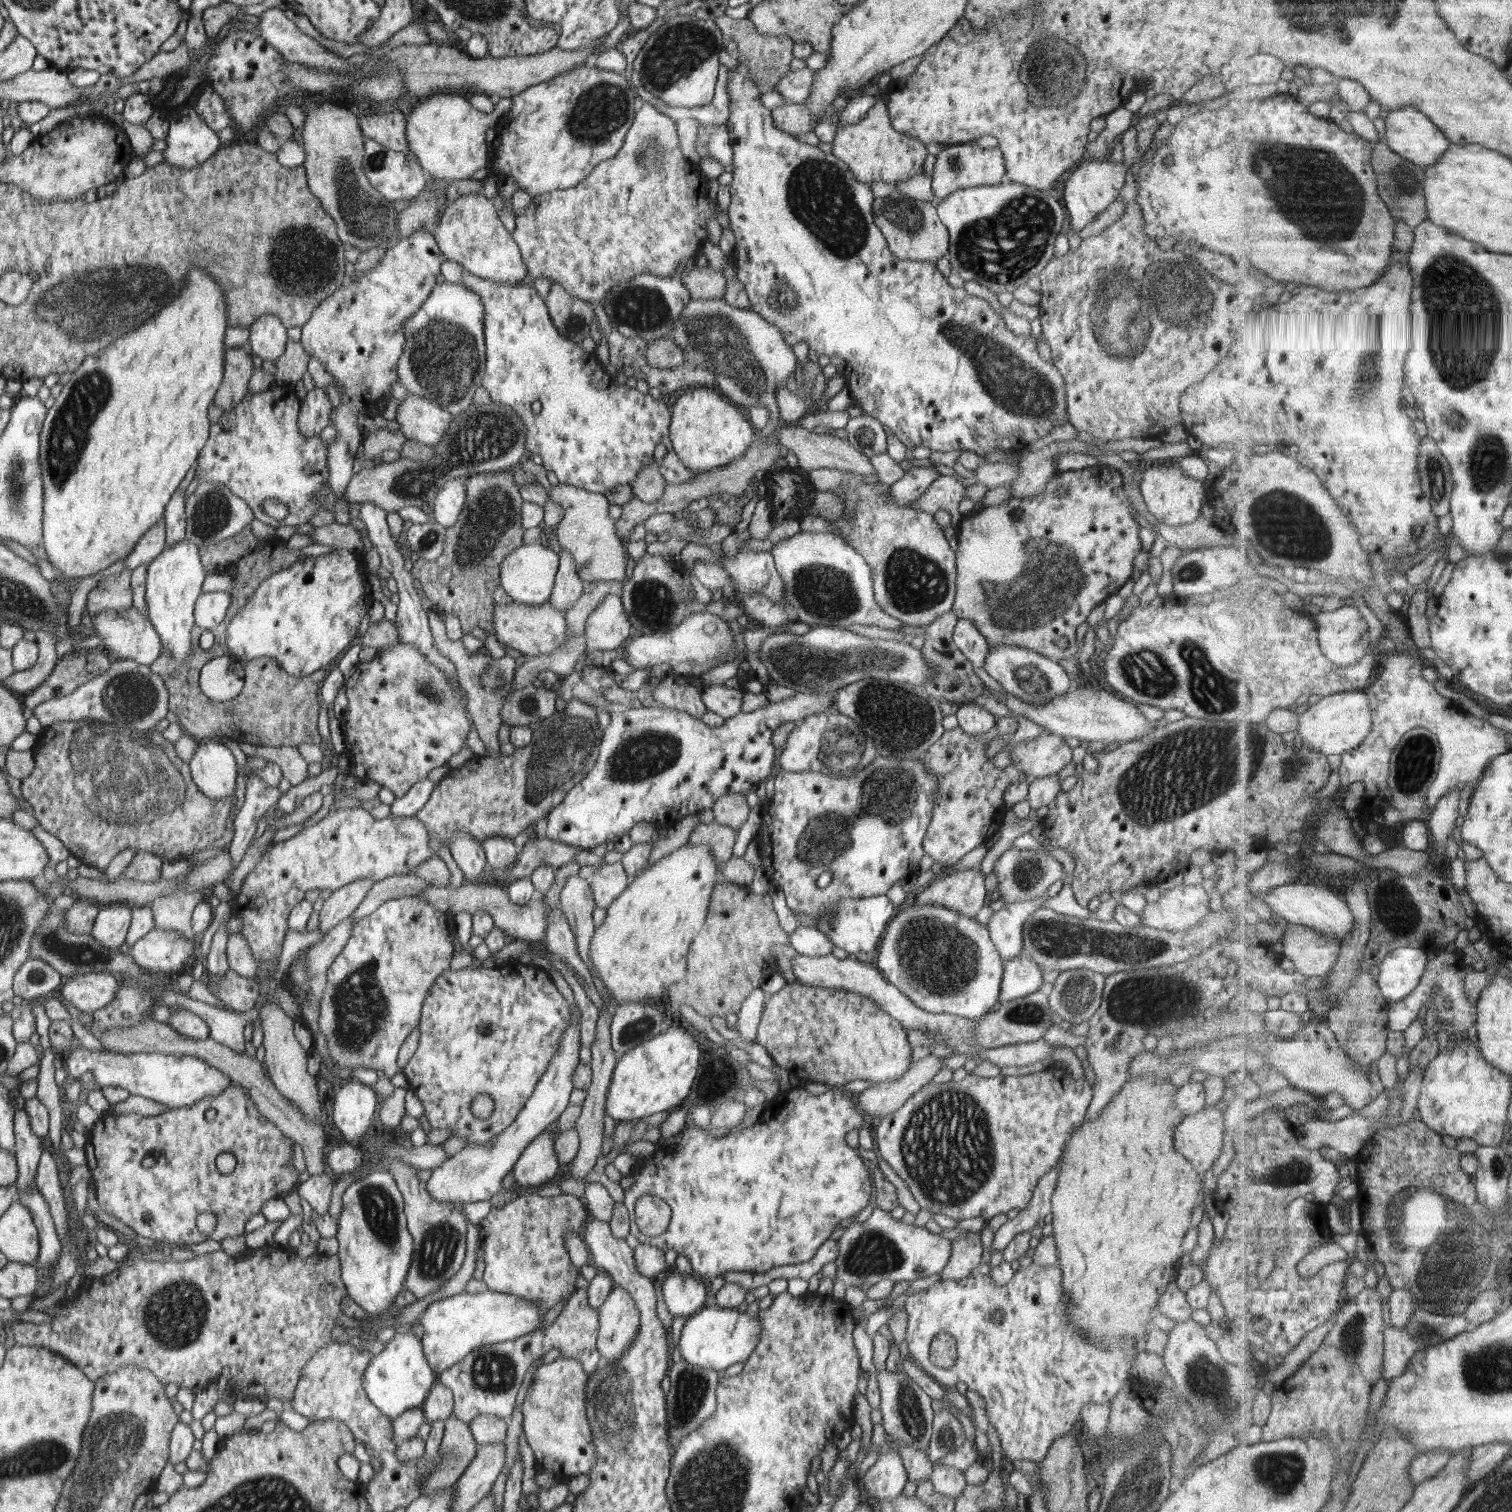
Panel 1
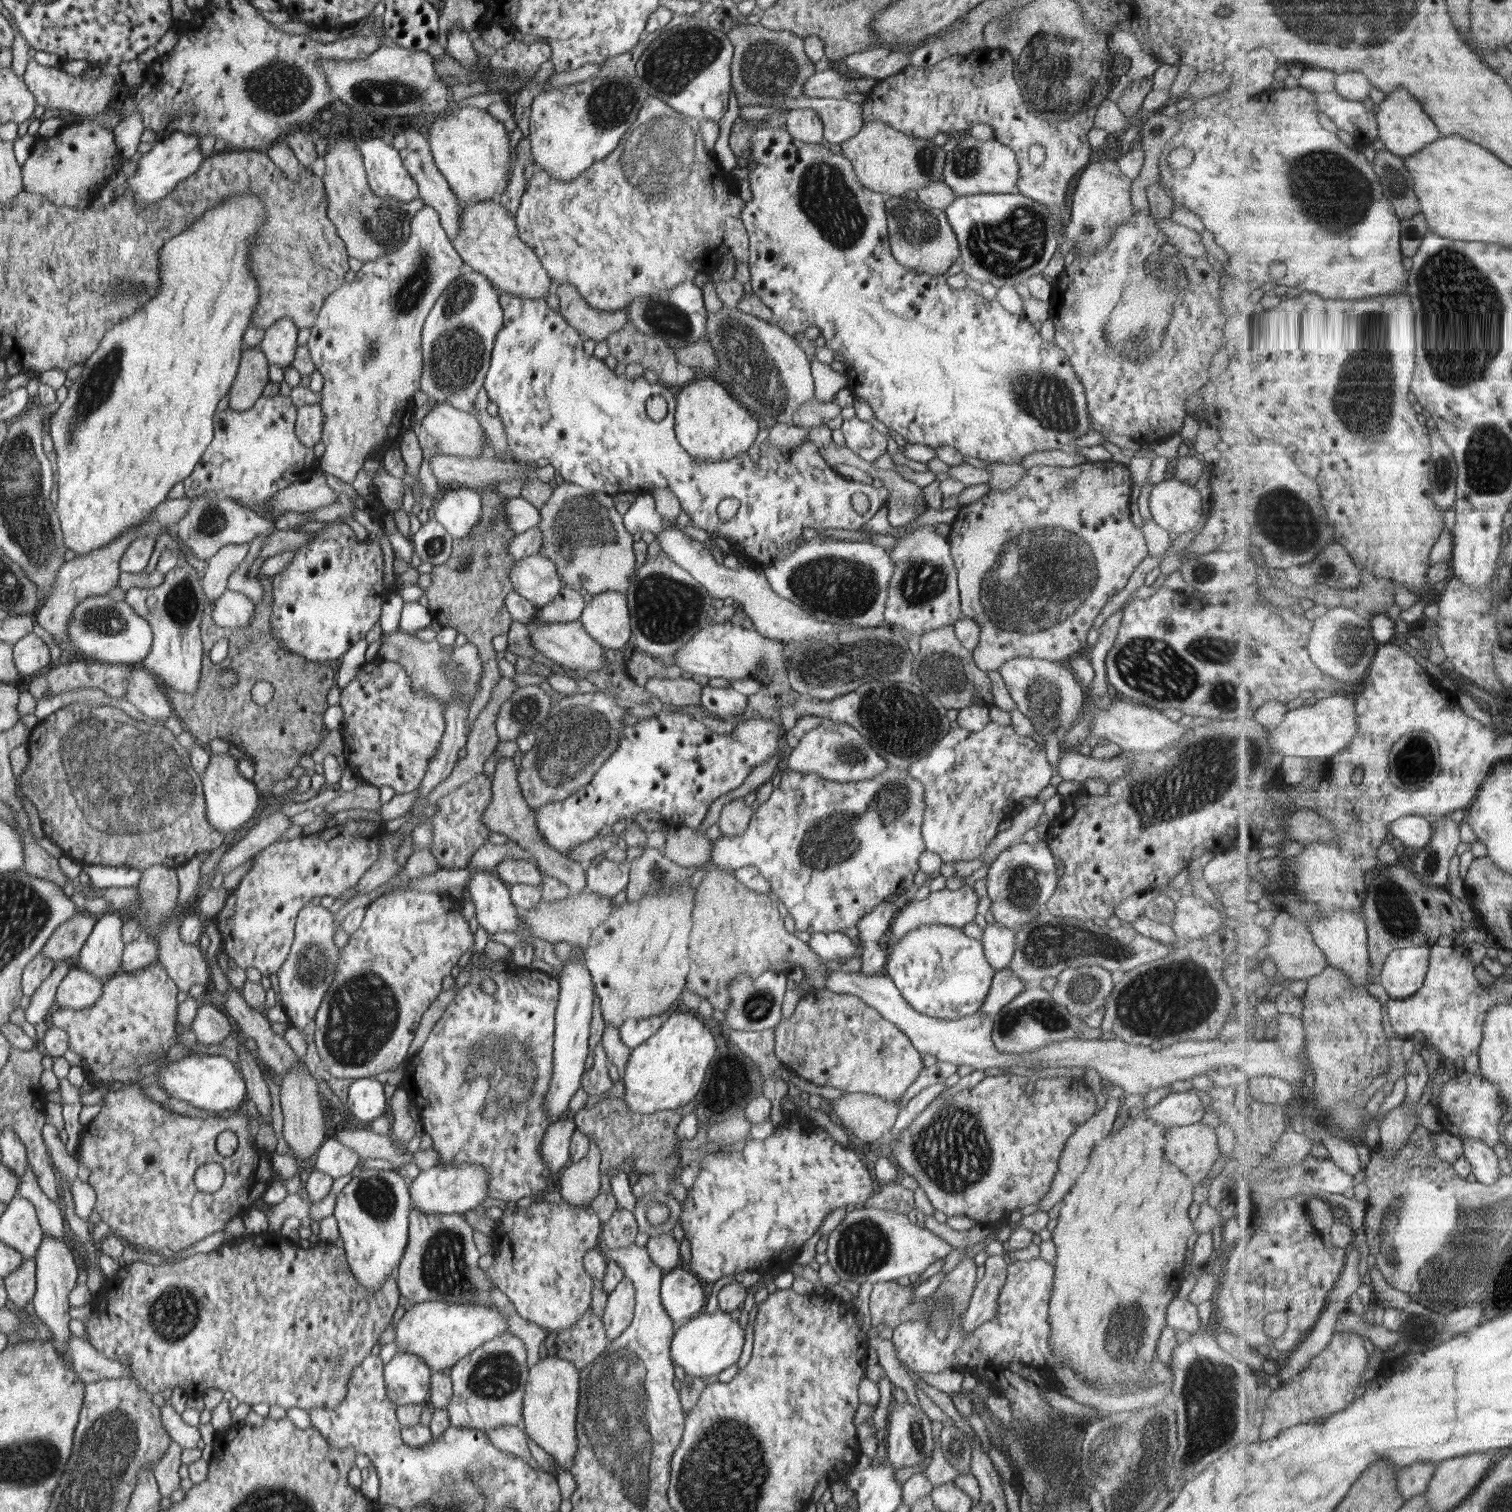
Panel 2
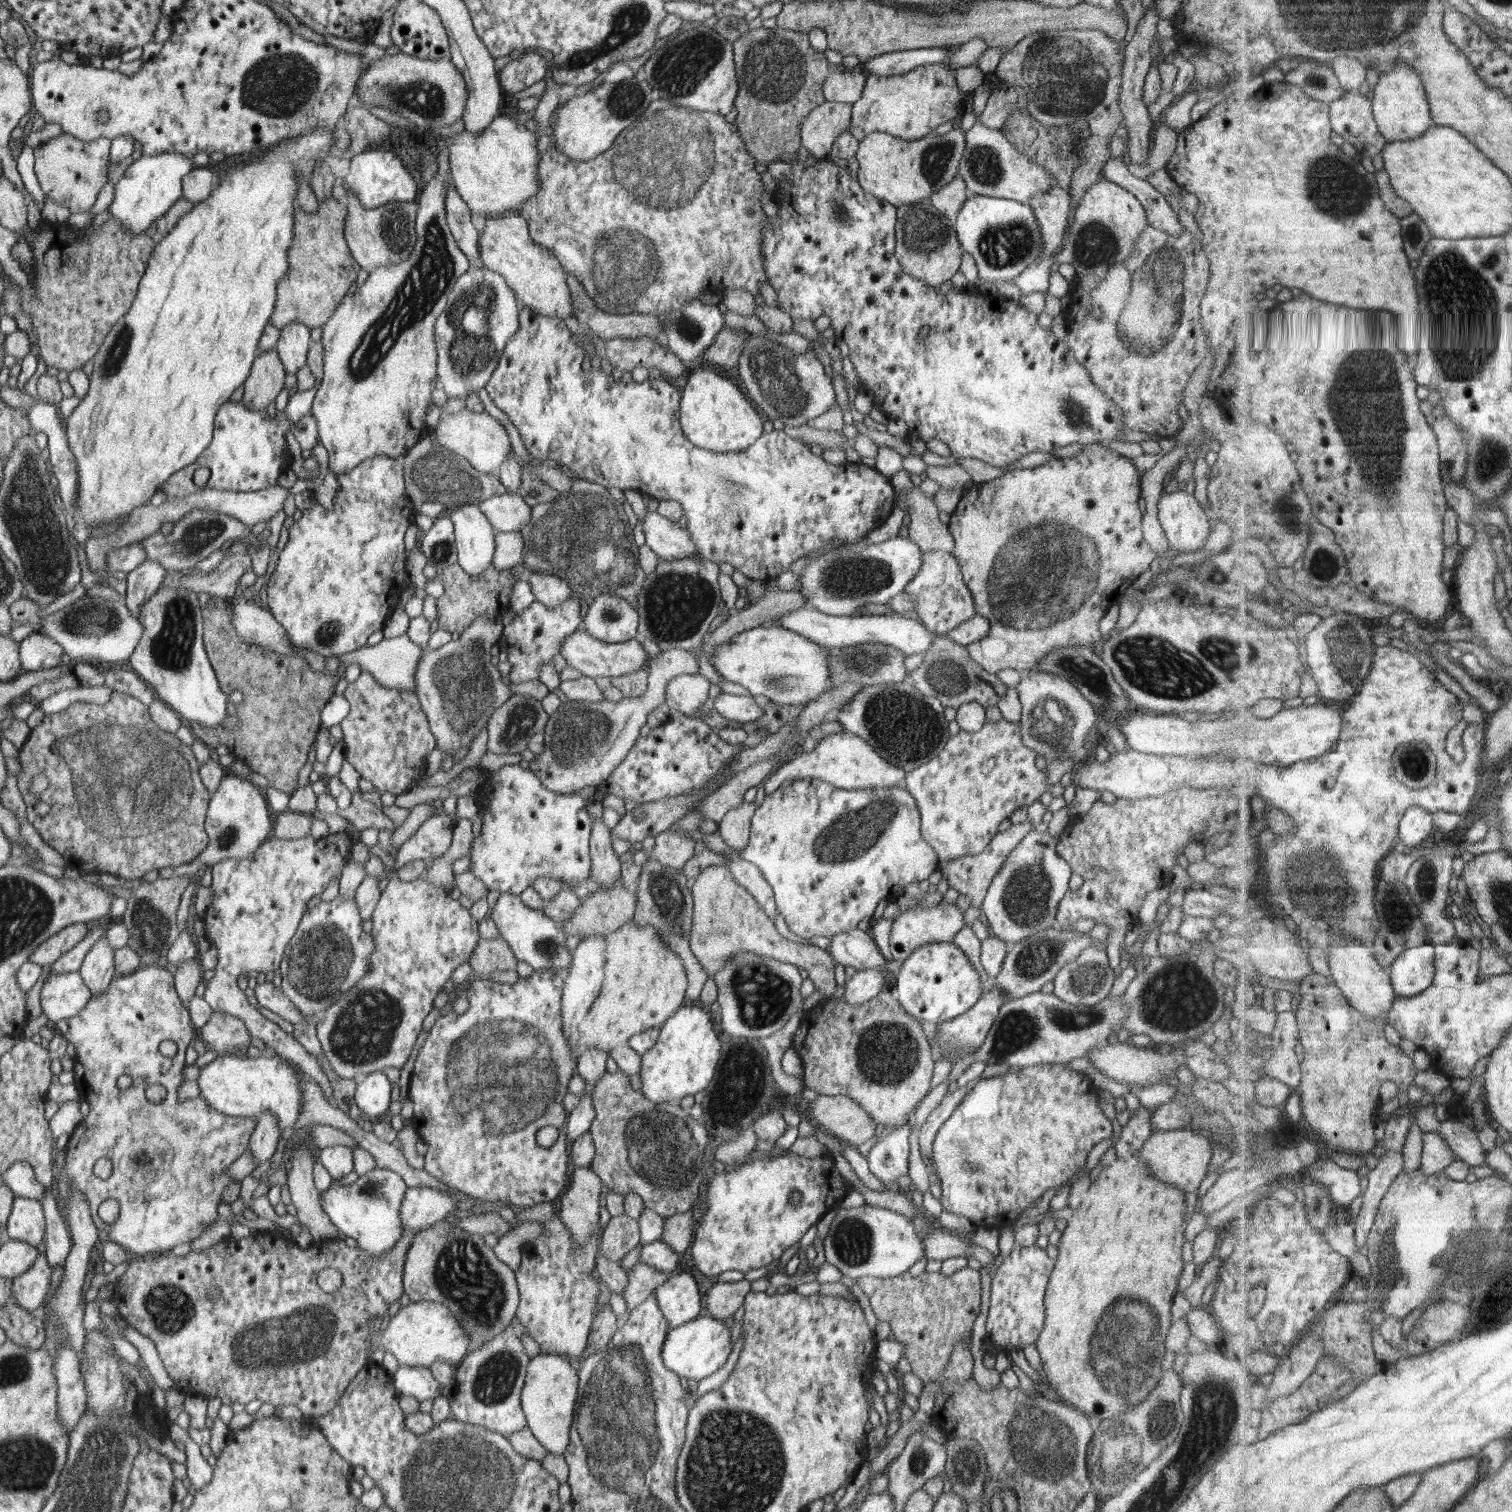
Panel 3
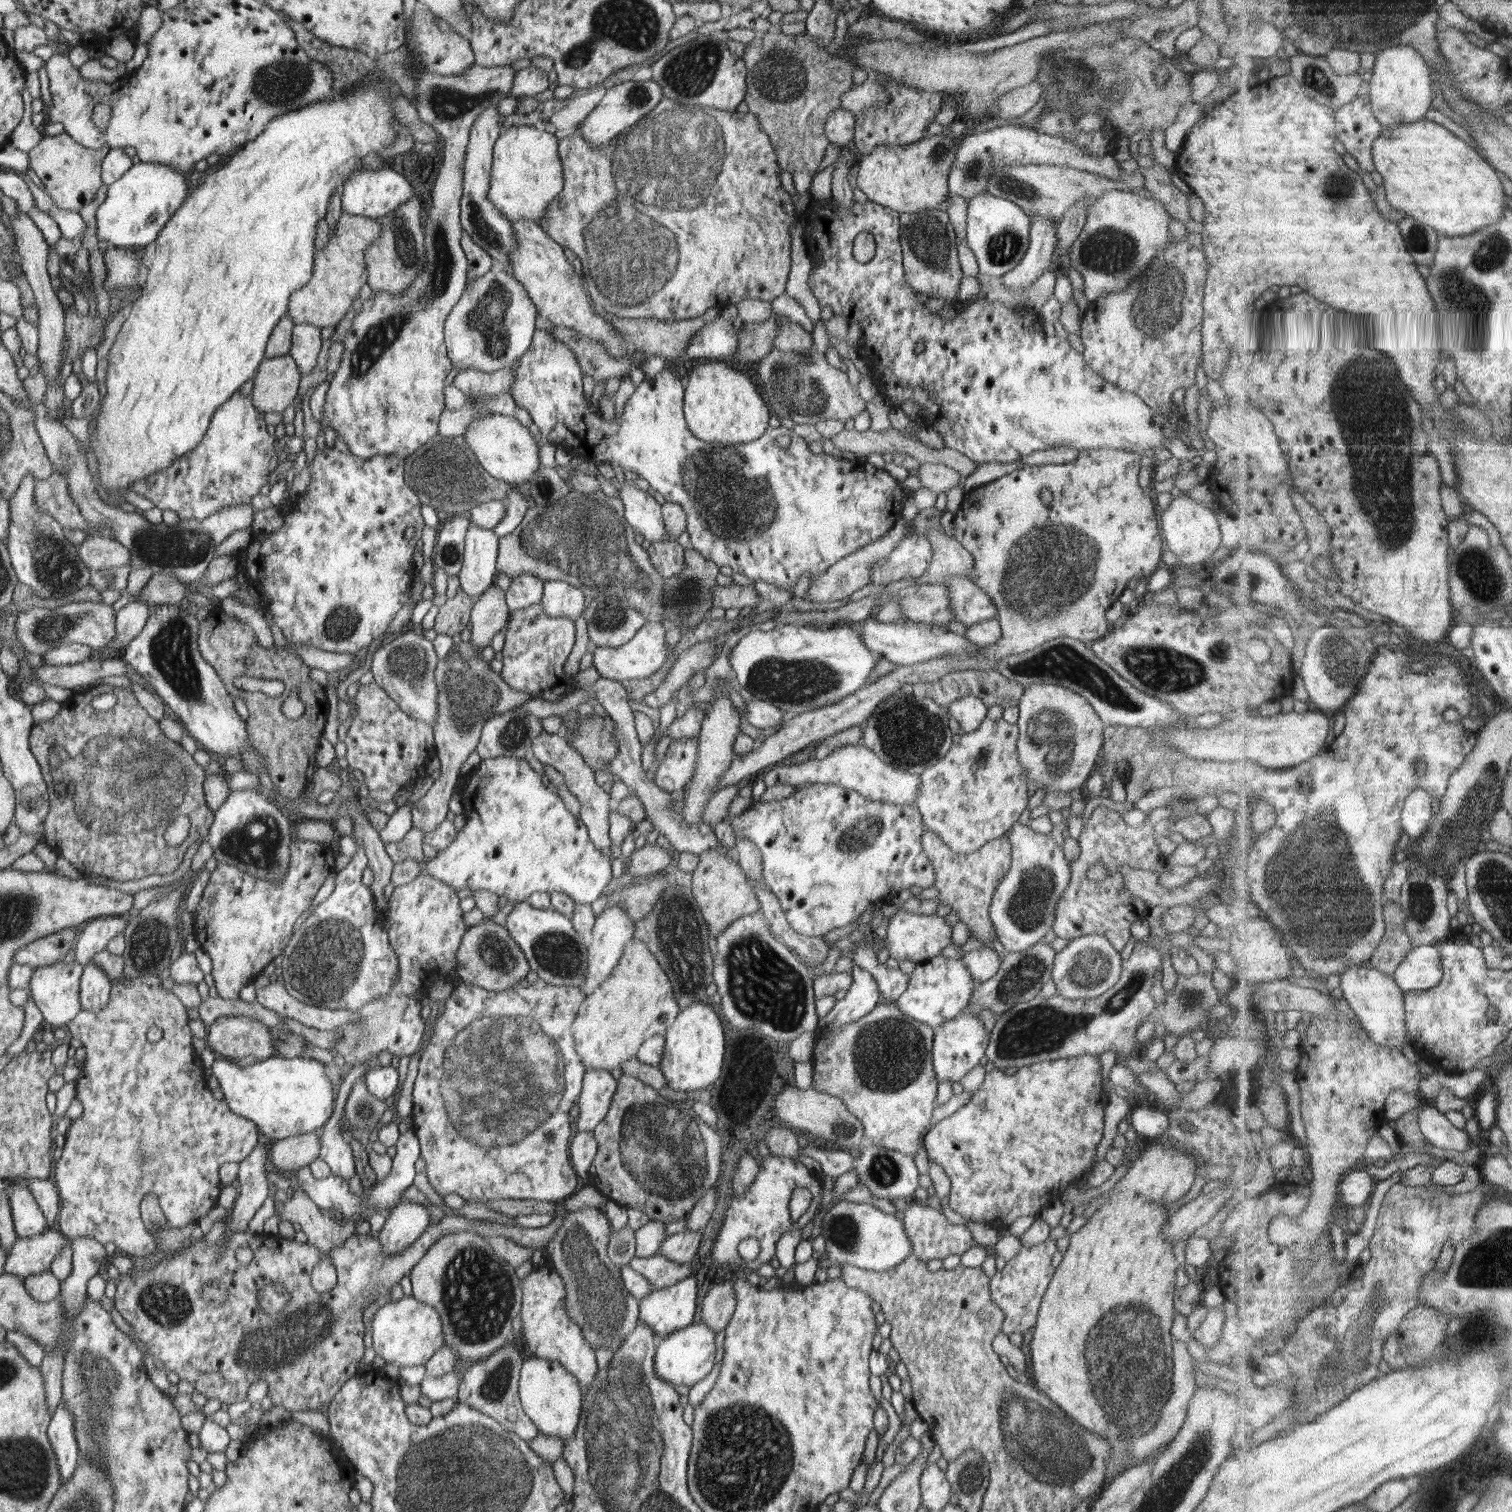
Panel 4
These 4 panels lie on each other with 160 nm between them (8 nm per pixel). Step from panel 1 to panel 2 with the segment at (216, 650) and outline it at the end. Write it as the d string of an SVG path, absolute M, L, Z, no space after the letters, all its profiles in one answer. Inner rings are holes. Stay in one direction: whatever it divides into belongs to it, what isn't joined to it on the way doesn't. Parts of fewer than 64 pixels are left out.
M264 602L264 604L254 606L254 614L255 607L256 618L252 620L254 626L250 632L247 632L244 627L222 630L226 639L232 638L232 660L226 659L220 663L210 660L210 650L222 636L206 636L206 628L204 628L204 651L206 652L203 661L204 673L200 679L200 689L196 693L188 695L174 691L170 687L162 688L166 698L171 702L174 714L181 720L184 728L192 732L198 743L207 746L213 739L223 737L238 749L242 749L254 763L253 781L256 786L259 786L259 789L266 794L272 794L273 784L289 778L294 767L298 766L300 757L311 756L319 744L324 742L324 737L321 737L321 732L325 728L323 714L329 707L326 702L326 694L334 686L334 670L322 662L306 662L302 656L290 654L279 648L277 640L274 640L268 632L268 619L272 613L272 604ZM224 671L236 671L236 675L238 675L236 690L226 690L220 686L222 683L220 676ZM264 681L270 683L274 688L274 697L267 705L260 706L254 703L256 698L252 698L252 690L256 690L257 682Z

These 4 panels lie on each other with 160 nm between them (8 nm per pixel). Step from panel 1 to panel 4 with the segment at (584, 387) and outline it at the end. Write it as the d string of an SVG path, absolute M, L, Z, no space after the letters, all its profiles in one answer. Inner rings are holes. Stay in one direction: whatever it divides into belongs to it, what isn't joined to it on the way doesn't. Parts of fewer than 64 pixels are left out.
M551 327L547 329L535 329L531 345L524 353L524 356L521 356L509 367L515 372L515 381L511 386L511 396L516 405L524 410L528 410L533 423L538 427L540 436L542 435L542 437L544 437L542 439L543 442L545 442L546 438L558 442L555 446L564 448L568 453L572 454L572 457L578 455L588 461L616 462L624 468L625 474L638 478L639 481L647 487L653 488L656 492L660 492L666 501L680 505L687 516L686 534L689 535L692 546L694 546L702 556L712 560L712 562L715 562L719 567L730 566L733 572L739 572L744 576L748 576L748 578L752 578L752 580L756 582L764 581L768 584L775 584L775 586L782 590L793 590L796 583L802 578L802 574L805 572L808 572L812 583L812 581L816 580L819 576L822 576L827 571L827 568L830 568L830 566L838 562L841 558L882 538L883 535L895 525L895 522L901 515L900 510L906 498L905 493L901 483L894 479L887 471L884 471L883 468L876 468L876 466L870 464L868 460L859 461L855 459L854 461L847 461L843 458L837 459L833 455L824 452L814 454L808 449L808 445L802 437L797 436L792 429L788 429L782 425L777 428L769 426L758 440L740 443L739 445L725 445L724 443L720 444L716 442L709 444L709 442L701 441L688 428L683 414L685 388L682 386L680 377L676 376L676 374L670 374L670 372L661 371L655 375L654 378L645 378L643 382L635 388L634 393L627 400L621 417L618 419L615 417L614 421L602 419L598 408L596 411L592 408L591 400L588 402L587 399L584 399L584 389L582 389L583 374L573 351L557 340L557 338L553 338L550 328ZM784 436L790 436L790 444L786 446L786 451L784 451L782 446L776 443L776 440L784 440Z

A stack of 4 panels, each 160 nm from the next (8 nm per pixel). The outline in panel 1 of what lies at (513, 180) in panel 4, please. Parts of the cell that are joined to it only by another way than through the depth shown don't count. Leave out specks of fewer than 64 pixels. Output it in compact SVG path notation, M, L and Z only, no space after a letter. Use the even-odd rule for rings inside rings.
M452 93L420 97L406 118L406 142L410 150L428 174L448 182L468 180L476 171L486 168L491 149L485 131L494 129L501 119L498 110L485 114L474 108L469 99Z

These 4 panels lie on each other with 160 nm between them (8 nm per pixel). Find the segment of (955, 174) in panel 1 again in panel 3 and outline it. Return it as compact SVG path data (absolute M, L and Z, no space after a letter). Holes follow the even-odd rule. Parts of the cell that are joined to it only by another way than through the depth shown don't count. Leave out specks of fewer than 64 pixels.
M984 83L974 90L973 112L977 119L976 124L965 133L966 146L962 151L962 159L958 164L956 176L966 182L971 194L984 197L1006 198L1029 204L1030 199L1037 193L1046 193L1053 182L1052 174L1048 174L1042 166L1028 160L1028 156L1020 154L1014 145L1008 142L1003 131L993 130L982 126L978 120L985 109L991 89Z

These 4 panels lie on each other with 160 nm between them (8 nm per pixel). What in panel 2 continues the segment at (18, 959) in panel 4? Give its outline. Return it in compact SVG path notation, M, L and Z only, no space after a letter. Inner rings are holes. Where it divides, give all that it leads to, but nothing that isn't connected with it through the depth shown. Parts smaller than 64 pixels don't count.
M80 912L67 920L51 934L42 954L55 962L77 958L83 944L91 936L97 917L88 912Z

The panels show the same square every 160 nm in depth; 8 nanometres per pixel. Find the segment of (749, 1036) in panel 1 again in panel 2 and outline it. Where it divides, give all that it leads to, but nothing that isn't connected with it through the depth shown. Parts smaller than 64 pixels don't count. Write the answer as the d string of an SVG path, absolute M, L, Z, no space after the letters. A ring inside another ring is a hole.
M762 971L756 978L750 975L738 975L729 984L731 998L728 1008L724 1011L725 1028L727 1030L758 1031L774 1029L787 1012L783 1008L784 995L786 994L786 980L788 972Z

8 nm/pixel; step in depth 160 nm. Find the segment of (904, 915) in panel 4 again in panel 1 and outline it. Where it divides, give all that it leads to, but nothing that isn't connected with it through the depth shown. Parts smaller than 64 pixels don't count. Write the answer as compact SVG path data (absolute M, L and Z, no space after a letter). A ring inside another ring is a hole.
M979 868L954 870L950 875L930 884L920 892L915 904L948 906L954 912L975 917L986 902L984 879Z

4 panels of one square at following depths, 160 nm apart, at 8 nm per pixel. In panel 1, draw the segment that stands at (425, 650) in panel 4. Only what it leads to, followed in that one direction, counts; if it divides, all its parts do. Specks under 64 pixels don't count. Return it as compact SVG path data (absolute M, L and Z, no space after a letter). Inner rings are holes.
M211 590L209 593L200 596L195 606L195 625L200 626L203 631L218 626L230 608L232 595L231 592Z

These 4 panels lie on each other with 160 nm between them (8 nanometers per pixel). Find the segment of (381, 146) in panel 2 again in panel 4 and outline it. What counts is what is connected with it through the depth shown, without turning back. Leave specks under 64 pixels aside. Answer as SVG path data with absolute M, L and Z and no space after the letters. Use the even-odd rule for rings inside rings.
M382 167L376 171L360 168L345 180L340 190L343 212L373 219L387 216L389 212L396 210L415 196L412 184L402 172Z

